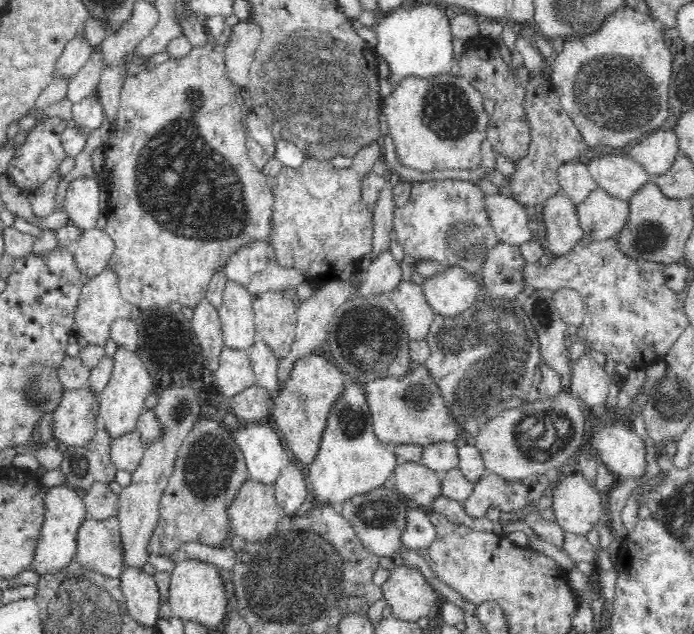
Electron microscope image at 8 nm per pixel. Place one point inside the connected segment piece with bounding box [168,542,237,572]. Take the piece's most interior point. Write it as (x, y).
(223, 558)

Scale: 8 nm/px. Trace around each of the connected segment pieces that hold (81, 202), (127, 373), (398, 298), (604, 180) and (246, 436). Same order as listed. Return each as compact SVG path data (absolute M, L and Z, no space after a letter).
M79 176L68 184L65 197L65 212L71 224L79 229L96 227L102 213L99 206L100 184L90 176Z
M118 347L112 356L112 370L106 388L98 396L99 419L104 421L106 430L111 437L120 436L122 433L135 428L138 416L144 408L148 394L154 391L154 382L150 380L150 372L146 370L142 358L133 350Z
M401 280L390 297L402 315L406 332L412 340L426 340L435 312L423 293L422 285L411 280Z
M622 151L587 159L585 162L598 187L622 201L628 202L634 192L651 180L651 175L644 167Z
M265 420L232 424L231 435L242 451L252 481L272 485L280 471L291 463L280 436Z

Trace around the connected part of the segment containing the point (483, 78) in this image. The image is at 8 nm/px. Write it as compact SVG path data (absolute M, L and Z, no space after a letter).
M483 44L476 50L464 50L458 59L459 73L485 97L494 101L495 113L490 115L487 139L492 143L497 154L502 154L512 161L522 158L527 153L530 140L530 128L524 115L523 98L529 82L531 70L524 64L512 66L509 59L504 59L493 45Z

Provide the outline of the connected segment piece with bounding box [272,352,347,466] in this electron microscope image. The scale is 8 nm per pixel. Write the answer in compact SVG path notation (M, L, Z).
M312 352L296 359L289 377L280 386L278 393L273 395L273 420L278 424L286 446L305 466L314 460L318 452L329 410L341 393L346 377L330 360Z

